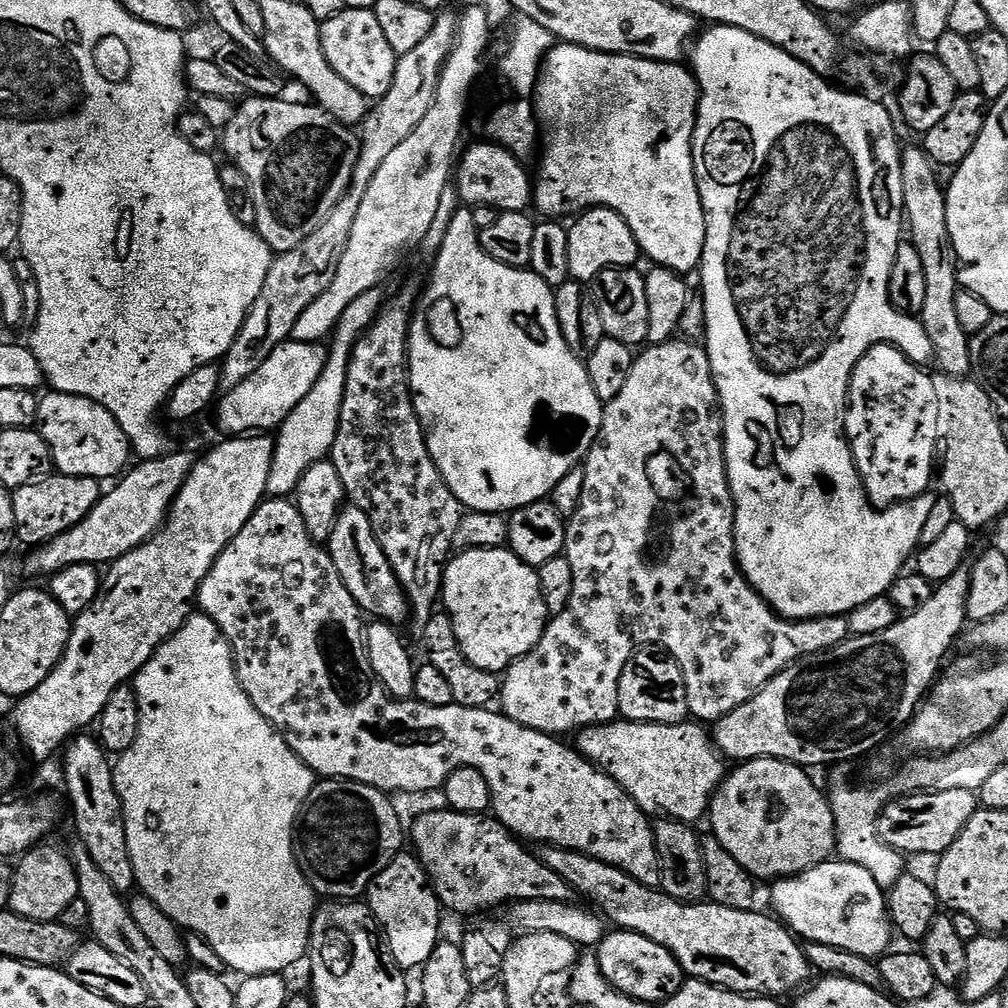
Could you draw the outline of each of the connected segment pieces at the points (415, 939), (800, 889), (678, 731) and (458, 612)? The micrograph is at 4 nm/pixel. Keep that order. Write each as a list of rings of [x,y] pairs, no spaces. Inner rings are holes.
[[[412,854],[396,856],[394,862],[390,862],[390,866],[386,866],[386,870],[382,870],[382,874],[378,874],[378,878],[374,878],[374,882],[368,887],[366,903],[386,937],[396,965],[405,970],[423,969],[424,963],[430,958],[430,954],[434,954],[436,945],[442,940],[442,905],[419,859]]]
[[[829,858],[796,876],[785,876],[775,881],[771,888],[772,904],[776,907],[775,915],[801,941],[838,946],[838,950],[850,950],[850,954],[862,954],[869,958],[879,958],[889,951],[888,943],[891,942],[892,936],[894,937],[894,929],[888,915],[886,892],[878,882],[874,882],[870,870],[849,860]]]
[[[617,718],[611,724],[580,729],[574,744],[584,759],[614,778],[649,817],[695,825],[696,820],[703,816],[705,819],[712,795],[726,775],[725,761],[716,751],[711,735],[699,727],[703,728],[696,722],[639,724]]]
[[[507,547],[460,550],[444,565],[442,608],[454,622],[454,634],[462,654],[474,666],[503,674],[515,660],[522,658],[542,638],[549,615],[540,589],[540,573],[522,562]]]

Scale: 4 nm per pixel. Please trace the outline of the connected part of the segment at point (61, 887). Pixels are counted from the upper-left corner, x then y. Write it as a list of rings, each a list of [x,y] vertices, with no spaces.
[[[48,846],[30,848],[19,857],[12,874],[8,908],[22,918],[59,921],[66,906],[80,899],[80,883],[73,857],[56,848],[44,847]]]

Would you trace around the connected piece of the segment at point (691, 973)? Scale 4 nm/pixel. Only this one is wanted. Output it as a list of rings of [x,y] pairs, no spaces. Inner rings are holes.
[[[544,846],[539,849],[538,855],[543,864],[550,866],[550,870],[558,874],[558,878],[566,881],[575,895],[577,892],[578,895],[585,896],[589,900],[585,901],[593,909],[603,913],[609,921],[612,919],[617,929],[642,934],[658,942],[658,946],[666,946],[666,950],[670,950],[670,954],[674,954],[674,958],[682,966],[685,977],[705,980],[708,984],[726,988],[730,992],[761,998],[784,998],[787,992],[795,993],[813,979],[814,969],[803,947],[798,943],[797,937],[775,915],[763,916],[760,910],[730,910],[726,906],[711,902],[683,904],[680,900],[670,898],[662,890],[647,888],[620,868],[574,850]]]

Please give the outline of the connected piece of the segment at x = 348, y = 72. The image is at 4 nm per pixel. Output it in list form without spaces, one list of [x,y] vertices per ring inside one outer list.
[[[347,8],[342,14],[321,23],[320,37],[326,62],[330,62],[330,66],[334,66],[334,70],[338,70],[338,74],[342,74],[342,78],[354,86],[354,90],[372,102],[381,100],[387,94],[394,82],[398,57],[386,39],[373,9]]]

